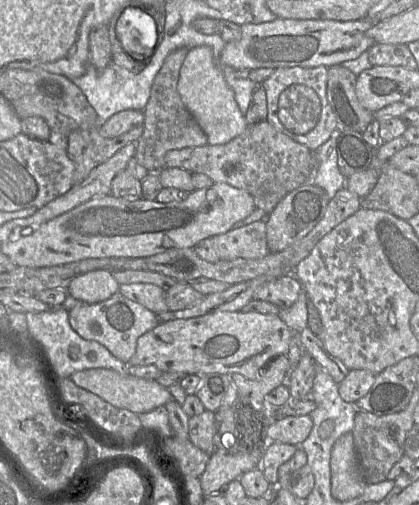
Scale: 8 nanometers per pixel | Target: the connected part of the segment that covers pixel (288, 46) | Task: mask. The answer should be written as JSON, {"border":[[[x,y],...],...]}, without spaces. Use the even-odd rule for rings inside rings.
{"border":[[[276,18],[260,24],[243,24],[242,36],[238,41],[226,42],[217,62],[220,65],[242,68],[279,67],[330,67],[356,59],[364,51],[376,44],[367,32],[374,21],[367,18],[337,20],[298,20]]]}

